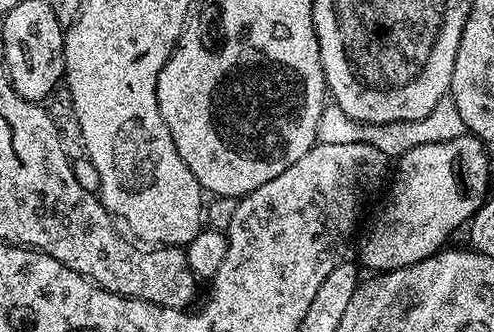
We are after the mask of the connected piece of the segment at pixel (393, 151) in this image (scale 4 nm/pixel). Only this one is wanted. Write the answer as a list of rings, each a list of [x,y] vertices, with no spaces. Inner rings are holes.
[[[446,96],[430,108],[422,120],[398,120],[397,122],[359,122],[353,118],[348,118],[346,112],[333,101],[329,101],[322,108],[322,116],[318,120],[317,139],[326,144],[354,144],[365,142],[374,144],[378,152],[382,152],[390,160],[398,160],[410,148],[416,148],[418,144],[436,144],[446,140],[454,140],[458,136],[465,134],[464,121],[458,112],[451,96]]]

